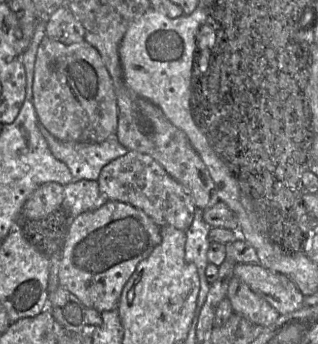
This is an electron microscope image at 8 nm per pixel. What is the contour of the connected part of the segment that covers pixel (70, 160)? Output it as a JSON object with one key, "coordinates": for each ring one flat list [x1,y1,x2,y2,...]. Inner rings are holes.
{"coordinates":[[39,121,38,127,53,156,69,168,72,181,97,181,104,166,128,152,119,143,117,136,111,136,100,143,65,142,55,138]]}

